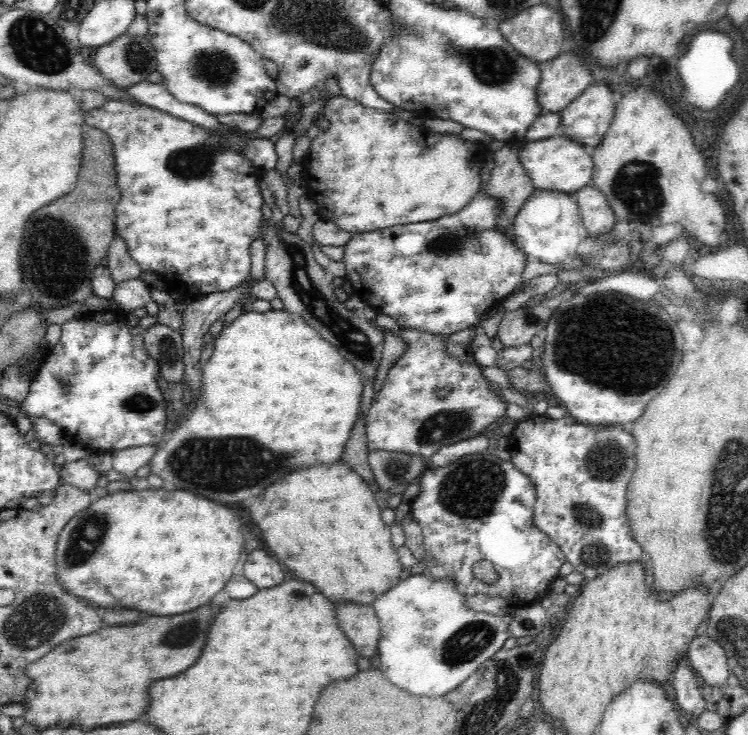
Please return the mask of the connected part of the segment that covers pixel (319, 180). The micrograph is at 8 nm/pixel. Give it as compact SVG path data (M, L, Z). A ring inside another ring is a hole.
M341 94L328 98L320 114L329 120L330 126L311 140L300 174L306 183L307 196L316 203L319 220L323 222L333 223L352 235L379 231L396 224L430 222L460 212L480 193L481 167L490 154L485 145L460 139L455 133L426 134L427 129L423 126L390 112L365 107ZM416 130L422 132L420 140L408 136Z

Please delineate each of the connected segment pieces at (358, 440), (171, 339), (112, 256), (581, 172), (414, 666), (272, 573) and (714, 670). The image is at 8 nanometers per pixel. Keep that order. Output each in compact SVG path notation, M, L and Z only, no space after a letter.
M359 409L353 432L350 434L350 438L346 440L341 460L347 461L369 483L372 480L375 481L375 478L368 462L368 455L366 422Z
M156 323L146 330L144 342L150 356L158 363L160 378L166 383L180 383L184 370L184 347L180 331Z
M117 232L114 233L114 238L110 242L107 259L106 267L116 285L138 278L142 272L140 265L130 256L126 243L121 239L121 236L117 235Z
M556 133L552 138L530 141L518 153L518 163L521 164L530 183L537 191L558 191L571 195L580 192L593 178L593 161L585 146Z
M422 573L411 574L372 602L381 627L377 646L379 668L392 684L414 696L446 696L503 648L511 638L508 623L502 617L466 607L467 597L456 590L451 580L434 580Z
M257 547L242 559L242 574L259 589L275 587L288 578L282 564L262 548Z
M708 633L696 636L687 652L692 669L699 679L710 687L721 687L730 676L725 651L708 637Z

